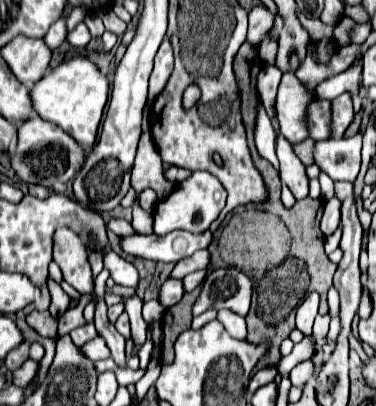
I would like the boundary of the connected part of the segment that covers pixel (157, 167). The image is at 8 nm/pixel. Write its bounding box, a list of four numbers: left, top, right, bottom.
[131,131,175,199]

